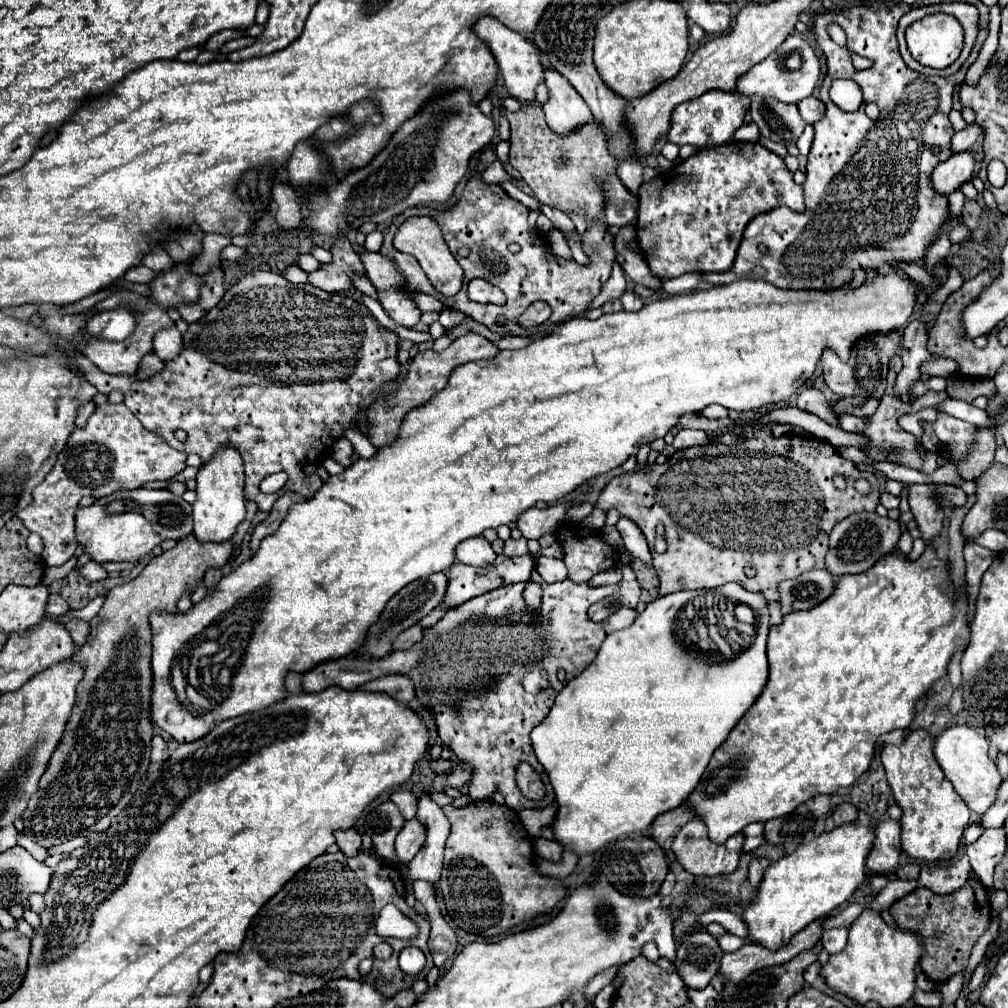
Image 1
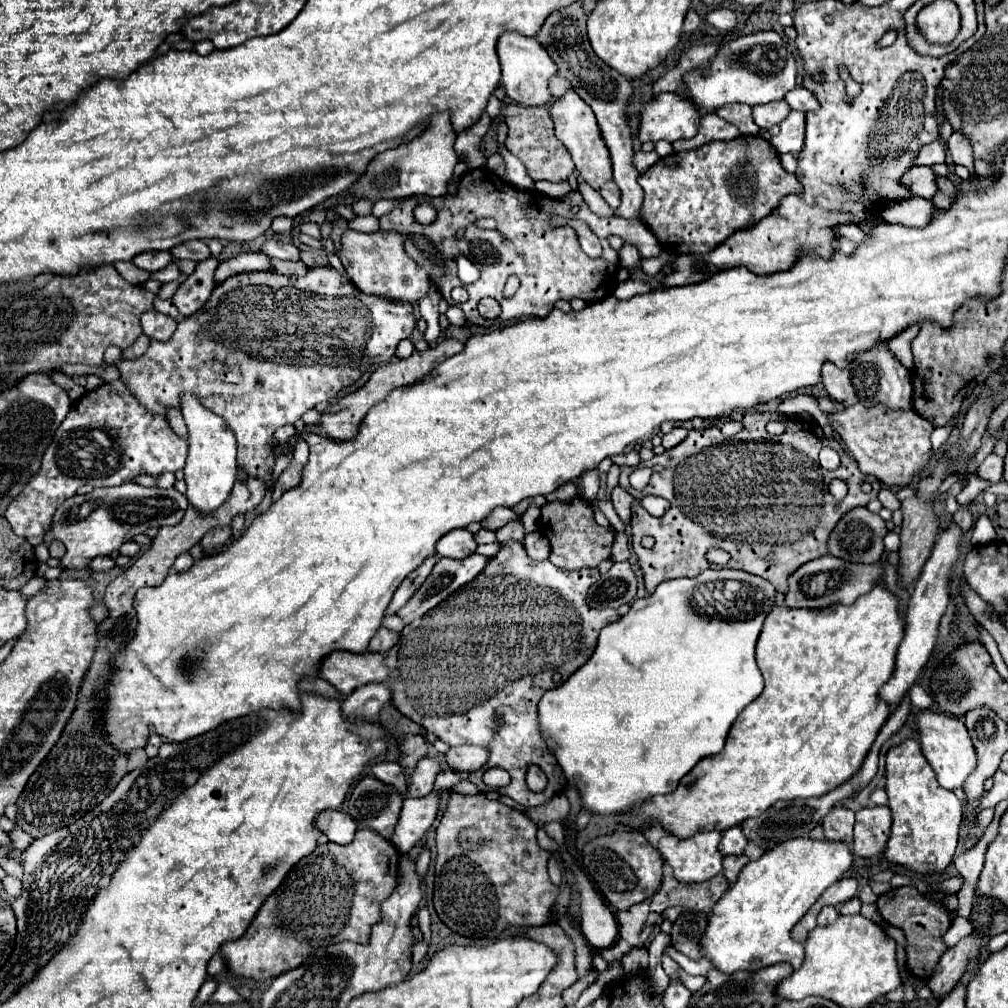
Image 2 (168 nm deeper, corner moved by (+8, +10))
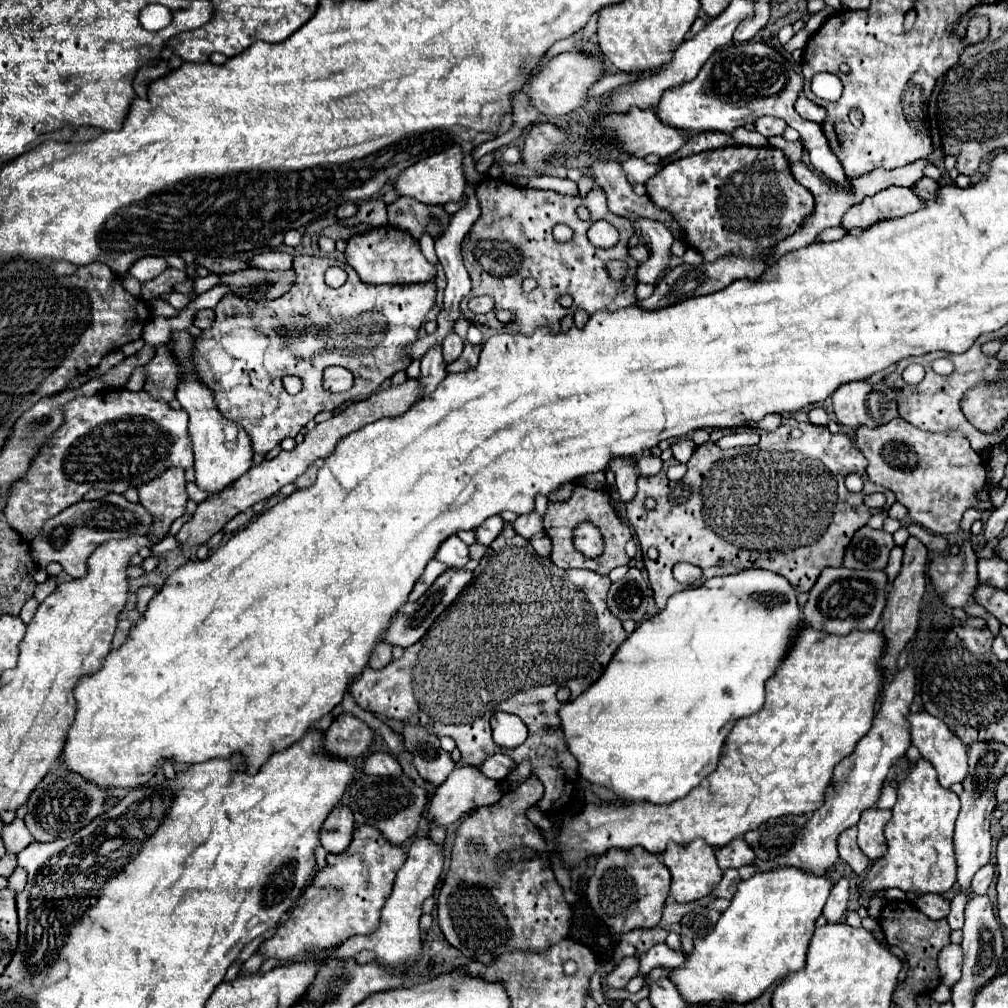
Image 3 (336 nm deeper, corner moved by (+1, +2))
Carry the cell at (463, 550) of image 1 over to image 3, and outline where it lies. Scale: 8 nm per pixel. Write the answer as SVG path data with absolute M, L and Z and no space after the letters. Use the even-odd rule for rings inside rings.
M452 536L448 538L448 542L444 542L444 546L440 546L440 550L436 552L436 560L452 568L464 568L470 560L470 550L458 536Z

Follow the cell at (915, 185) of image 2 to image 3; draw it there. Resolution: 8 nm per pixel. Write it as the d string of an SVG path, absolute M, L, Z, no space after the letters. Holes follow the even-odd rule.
M888 186L880 190L878 194L864 198L862 204L852 206L844 218L842 226L846 230L852 228L868 228L878 220L886 218L900 218L904 214L916 212L926 206L926 200L916 194L914 188L904 188L904 186Z

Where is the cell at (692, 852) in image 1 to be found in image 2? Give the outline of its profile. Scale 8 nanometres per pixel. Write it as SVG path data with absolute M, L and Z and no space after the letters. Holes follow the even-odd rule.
M717 830L697 832L687 840L665 834L659 840L657 850L673 868L673 876L681 884L699 884L721 872L723 856L717 852L721 832Z

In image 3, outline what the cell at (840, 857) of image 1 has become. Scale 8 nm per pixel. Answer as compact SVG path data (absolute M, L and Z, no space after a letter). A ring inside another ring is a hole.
M794 866L756 872L752 878L742 880L730 906L722 912L712 934L706 936L704 942L696 942L694 952L686 956L686 964L674 968L670 980L676 984L680 994L684 994L684 1000L688 1004L710 1000L750 1002L752 998L758 998L776 980L804 970L808 942L814 934L814 922L822 914L832 886L834 882L830 874L812 874Z

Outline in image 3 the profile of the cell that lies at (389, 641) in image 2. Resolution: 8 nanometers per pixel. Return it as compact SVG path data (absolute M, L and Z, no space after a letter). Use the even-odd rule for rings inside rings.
M378 642L370 658L370 668L384 668L390 662L392 662L392 646L388 642Z

